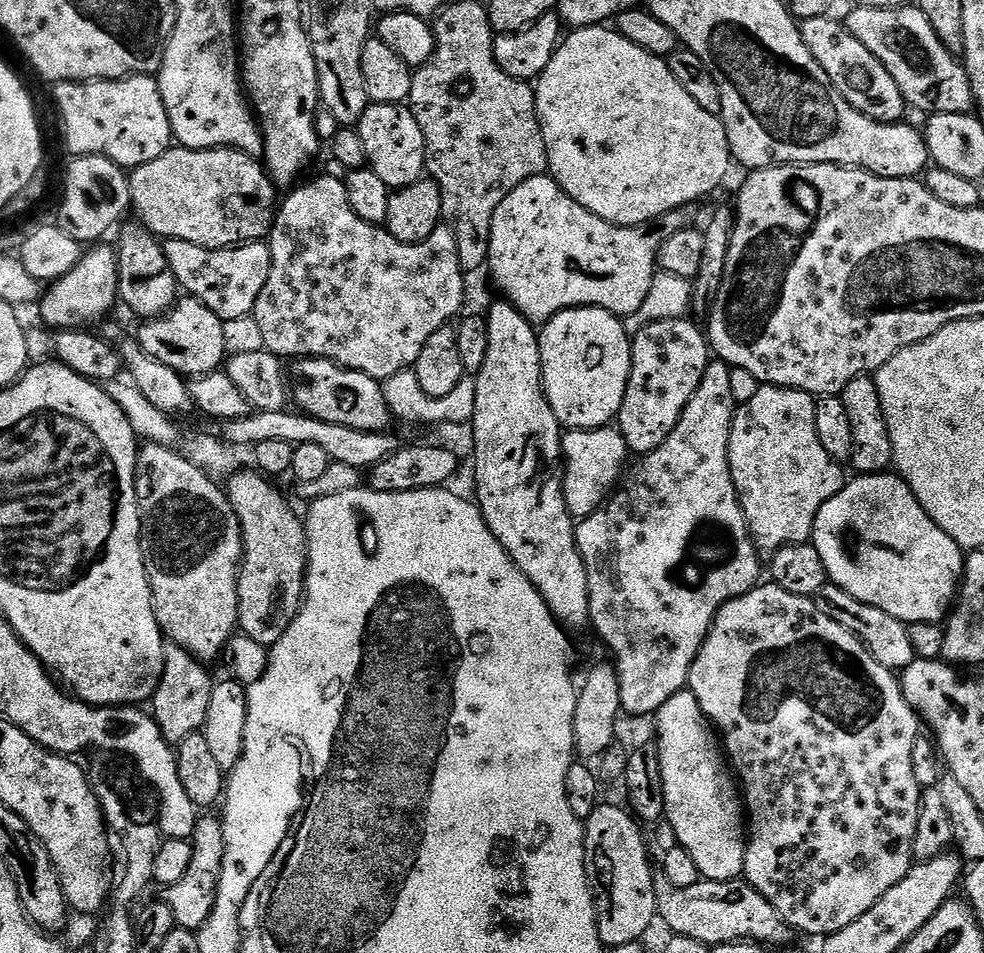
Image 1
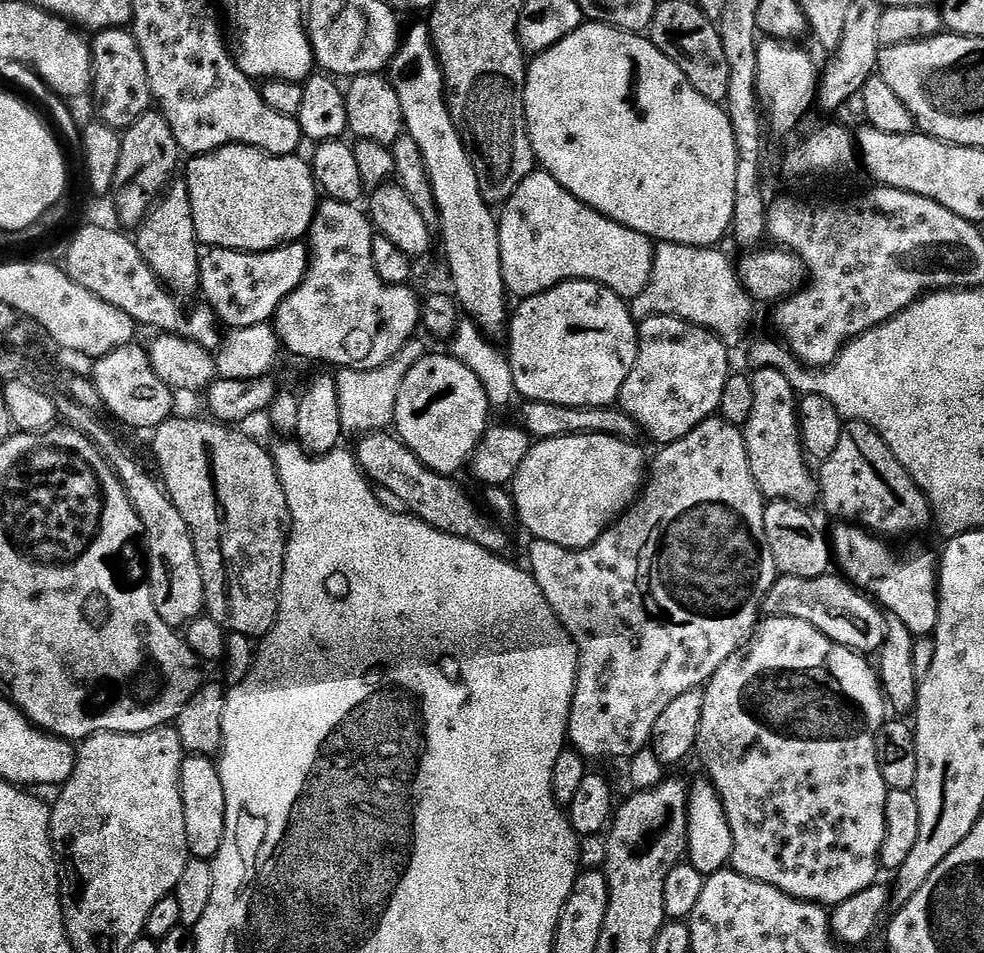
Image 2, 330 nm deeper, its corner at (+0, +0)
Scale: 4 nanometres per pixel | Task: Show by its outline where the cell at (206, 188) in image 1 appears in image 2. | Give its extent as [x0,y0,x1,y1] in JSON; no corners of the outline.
[186,144,318,252]

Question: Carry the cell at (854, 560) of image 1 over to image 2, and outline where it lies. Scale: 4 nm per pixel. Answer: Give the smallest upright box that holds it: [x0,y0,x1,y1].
[830,522,938,638]

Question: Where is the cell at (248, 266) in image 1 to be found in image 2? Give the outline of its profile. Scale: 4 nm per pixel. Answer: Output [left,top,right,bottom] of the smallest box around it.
[199,242,309,329]

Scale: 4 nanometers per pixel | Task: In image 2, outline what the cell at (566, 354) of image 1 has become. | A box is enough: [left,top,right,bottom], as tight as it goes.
[506,280,640,408]

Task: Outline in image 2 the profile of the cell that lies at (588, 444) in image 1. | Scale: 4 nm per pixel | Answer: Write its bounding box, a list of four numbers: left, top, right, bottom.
[510,434,646,548]

